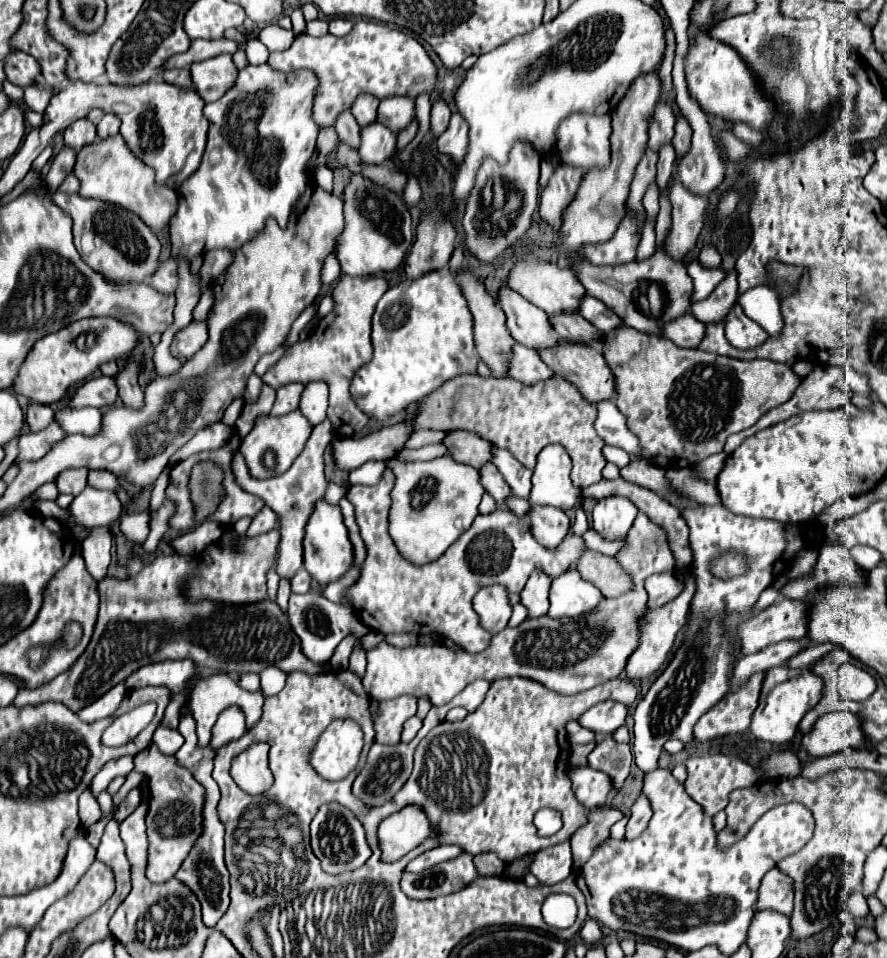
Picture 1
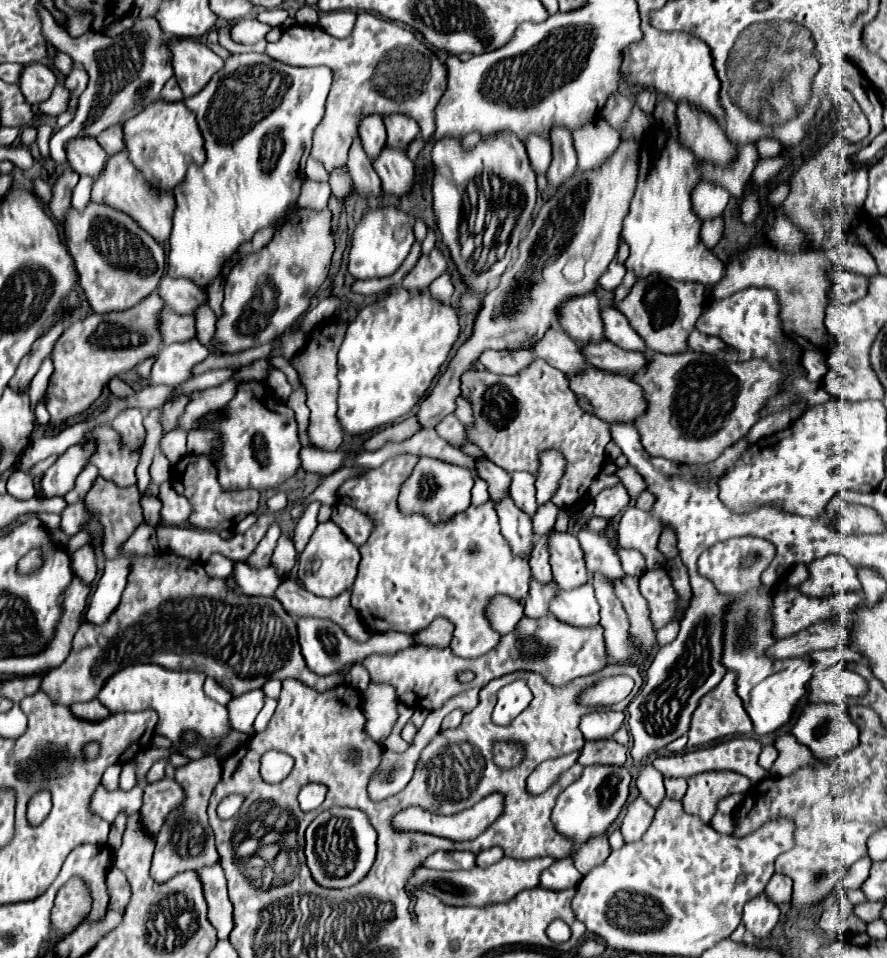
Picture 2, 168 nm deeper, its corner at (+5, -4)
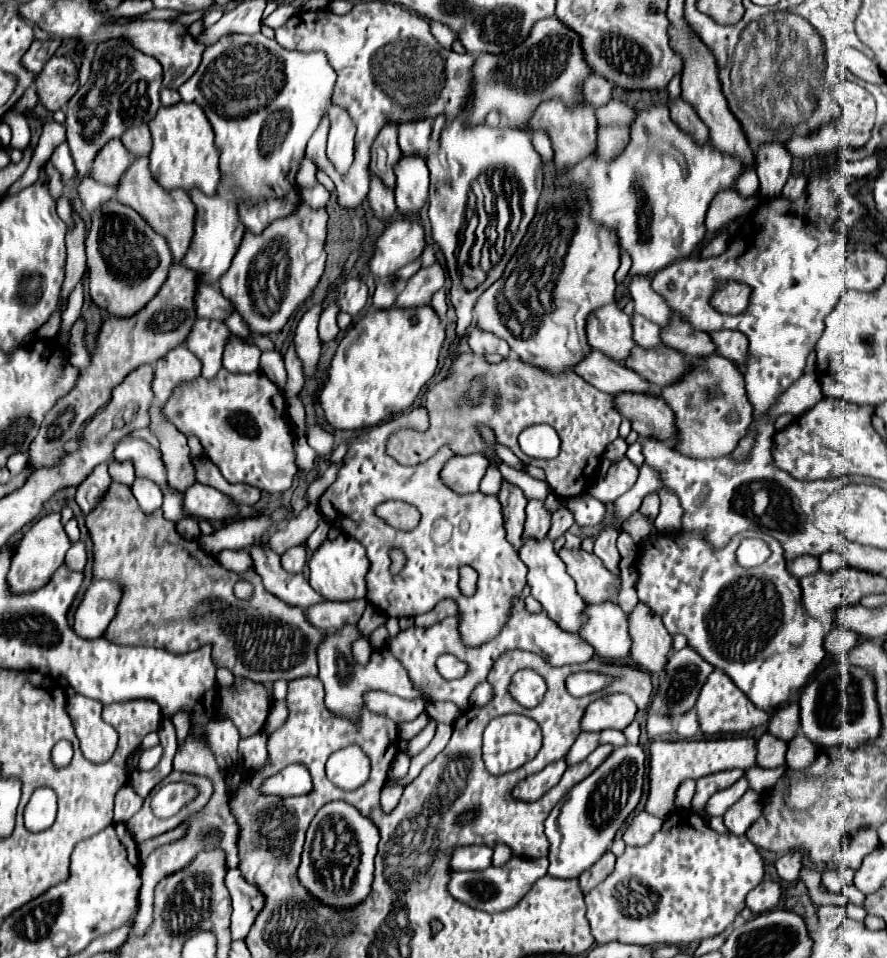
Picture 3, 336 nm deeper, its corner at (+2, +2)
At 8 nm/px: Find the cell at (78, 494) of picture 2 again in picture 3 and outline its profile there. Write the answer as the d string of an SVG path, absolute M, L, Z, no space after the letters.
M99 464L79 486L77 486L77 494L75 500L81 508L81 512L87 516L101 500L103 494L107 492L107 486L111 486L111 476L107 470L107 464Z

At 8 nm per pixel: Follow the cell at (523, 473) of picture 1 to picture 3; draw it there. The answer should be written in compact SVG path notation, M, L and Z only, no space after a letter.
M529 500L527 504L527 522L525 522L525 538L543 540L547 538L547 530L551 528L551 514L545 510L541 500Z

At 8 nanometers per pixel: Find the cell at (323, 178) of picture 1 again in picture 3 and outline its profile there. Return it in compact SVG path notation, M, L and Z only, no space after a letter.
M317 184L317 186L311 188L311 190L303 190L303 192L301 192L301 198L303 198L303 202L307 202L307 204L313 206L313 208L321 208L321 206L327 204L329 192L327 192L325 186Z

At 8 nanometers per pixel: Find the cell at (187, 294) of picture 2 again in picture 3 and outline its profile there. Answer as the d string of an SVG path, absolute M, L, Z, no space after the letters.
M201 284L197 290L195 302L197 302L197 316L199 318L211 318L211 320L225 322L227 316L235 312L235 304L229 302L217 286Z

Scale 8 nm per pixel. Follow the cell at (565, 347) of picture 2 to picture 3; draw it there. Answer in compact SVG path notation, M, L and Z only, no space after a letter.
M593 350L585 356L577 366L573 366L583 380L607 394L623 394L623 392L637 392L637 394L651 394L653 386L645 378L641 378L635 370L607 358L599 350Z

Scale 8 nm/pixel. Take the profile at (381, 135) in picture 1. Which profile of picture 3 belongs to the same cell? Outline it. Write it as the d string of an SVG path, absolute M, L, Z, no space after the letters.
M403 156L395 168L397 188L395 202L403 216L419 212L429 196L429 170L423 158Z

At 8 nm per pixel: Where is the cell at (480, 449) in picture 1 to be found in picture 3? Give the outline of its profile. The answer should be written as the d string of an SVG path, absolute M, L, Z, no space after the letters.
M503 482L503 488L501 488L497 498L503 504L507 540L515 546L515 550L519 550L521 536L523 536L523 524L525 524L527 498L525 498L525 494L517 486L513 486L509 482Z

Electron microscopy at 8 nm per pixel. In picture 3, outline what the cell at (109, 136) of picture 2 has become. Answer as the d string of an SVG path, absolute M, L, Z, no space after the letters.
M147 124L141 126L131 126L123 136L121 136L125 148L133 154L133 158L139 156L149 156L151 152L151 132L147 130Z

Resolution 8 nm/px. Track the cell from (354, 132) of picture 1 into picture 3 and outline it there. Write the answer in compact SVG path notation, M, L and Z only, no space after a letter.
M373 176L371 178L371 190L369 190L369 204L375 212L375 216L383 222L389 222L395 212L397 212L397 206L395 206L395 196L393 192L377 178Z

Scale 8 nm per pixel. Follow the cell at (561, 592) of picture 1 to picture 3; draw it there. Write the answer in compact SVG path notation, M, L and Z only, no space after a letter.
M615 602L591 604L585 608L587 622L581 628L581 638L595 648L603 660L621 662L631 654L631 636L625 612Z

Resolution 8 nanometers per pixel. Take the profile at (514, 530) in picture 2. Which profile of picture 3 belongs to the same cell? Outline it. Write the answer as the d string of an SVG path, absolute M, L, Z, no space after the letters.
M523 538L523 546L519 550L519 556L529 566L527 582L531 586L531 594L535 598L539 598L539 602L543 604L543 610L547 612L547 616L555 624L559 624L563 630L569 630L571 634L579 634L579 630L583 626L585 602L583 602L583 598L579 598L579 594L575 590L575 582L569 578L563 560L553 550L553 542L551 540L535 542L535 540L525 540Z

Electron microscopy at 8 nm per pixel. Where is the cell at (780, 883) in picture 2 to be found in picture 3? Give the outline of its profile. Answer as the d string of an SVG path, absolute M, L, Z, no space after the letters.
M787 852L783 854L777 862L775 862L775 868L779 872L779 878L783 880L795 880L799 876L799 870L803 866L803 854L801 852Z

